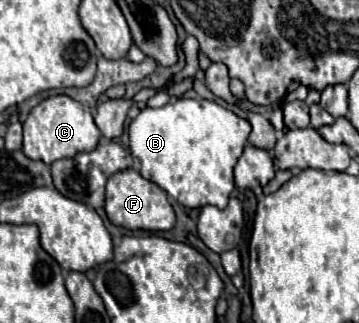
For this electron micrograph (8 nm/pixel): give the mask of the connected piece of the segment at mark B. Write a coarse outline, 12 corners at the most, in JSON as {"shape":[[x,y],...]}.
{"shape":[[209,99],[129,123],[141,175],[223,209],[249,121]]}

